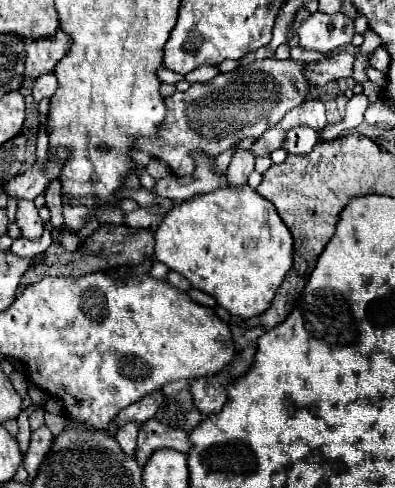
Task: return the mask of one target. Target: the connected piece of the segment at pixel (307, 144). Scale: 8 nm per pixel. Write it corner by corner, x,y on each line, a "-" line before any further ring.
298,126
286,132
282,148
290,154
306,154
318,144
318,132
308,126

